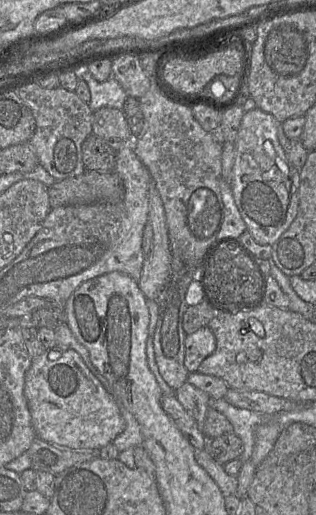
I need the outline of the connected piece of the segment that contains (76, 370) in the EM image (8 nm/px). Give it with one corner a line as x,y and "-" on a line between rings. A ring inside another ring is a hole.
56,345
32,360
25,376
24,394
36,437
56,447
100,450
125,428
119,406
71,348

